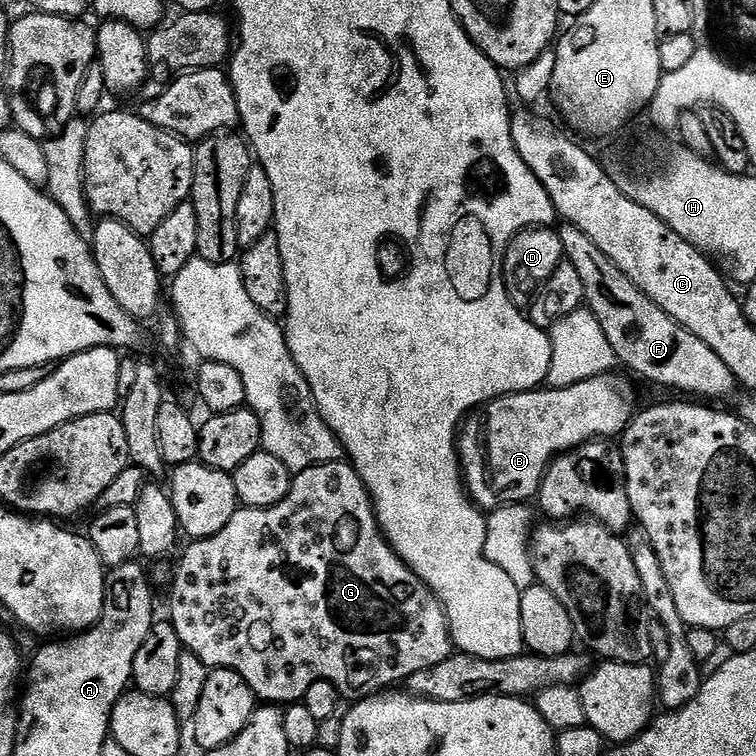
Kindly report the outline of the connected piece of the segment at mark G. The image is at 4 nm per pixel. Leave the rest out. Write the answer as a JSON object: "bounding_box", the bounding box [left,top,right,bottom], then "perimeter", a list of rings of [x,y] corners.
{"bounding_box":[170,462,454,706],"perimeter":[[[337,462],[335,464],[319,464],[295,473],[289,493],[276,505],[269,508],[237,507],[234,518],[218,530],[210,538],[193,540],[187,545],[184,557],[180,560],[176,572],[171,577],[172,584],[172,616],[170,623],[178,630],[181,645],[187,651],[198,654],[202,662],[210,670],[214,668],[229,668],[242,678],[252,688],[252,692],[261,701],[287,706],[303,701],[306,690],[314,686],[314,682],[325,680],[336,687],[337,693],[349,696],[349,701],[355,702],[365,696],[375,696],[377,692],[391,689],[399,682],[406,682],[418,670],[426,670],[430,666],[438,666],[446,657],[453,655],[454,645],[452,631],[448,628],[448,619],[440,599],[427,588],[422,581],[404,564],[404,560],[389,546],[380,526],[376,522],[376,512],[372,509],[372,499],[362,482],[362,478],[351,463]]]}

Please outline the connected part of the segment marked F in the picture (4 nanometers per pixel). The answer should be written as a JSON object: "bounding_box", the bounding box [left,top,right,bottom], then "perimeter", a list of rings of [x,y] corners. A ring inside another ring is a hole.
{"bounding_box":[558,223,738,402],"perimeter":[[[561,223],[558,228],[564,247],[564,258],[578,269],[582,277],[582,290],[587,311],[598,318],[598,326],[602,326],[602,334],[606,334],[606,342],[614,350],[617,361],[629,368],[629,373],[637,372],[644,380],[652,384],[661,384],[664,388],[673,388],[676,392],[685,392],[685,397],[699,398],[704,402],[720,402],[738,385],[734,374],[730,374],[730,366],[702,342],[702,338],[694,338],[690,330],[686,330],[666,310],[654,306],[582,230],[573,224]]]}

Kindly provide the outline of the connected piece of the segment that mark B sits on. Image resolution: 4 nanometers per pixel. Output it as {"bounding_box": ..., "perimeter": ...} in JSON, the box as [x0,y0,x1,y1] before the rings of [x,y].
{"bounding_box":[458,374,638,510],"perimeter":[[[605,374],[578,382],[574,386],[554,388],[541,386],[530,392],[515,392],[500,396],[486,406],[484,416],[484,461],[476,460],[476,428],[471,422],[465,423],[458,440],[460,467],[468,495],[481,509],[495,510],[502,504],[522,504],[539,493],[540,483],[546,470],[557,456],[580,448],[583,444],[603,441],[605,438],[623,437],[628,423],[638,411],[636,392],[629,377]]]}

